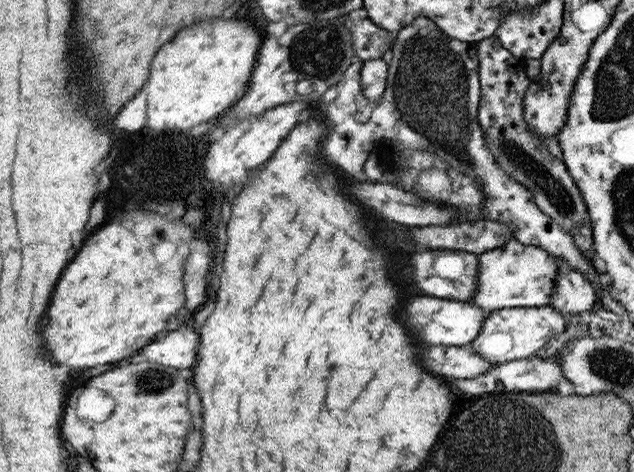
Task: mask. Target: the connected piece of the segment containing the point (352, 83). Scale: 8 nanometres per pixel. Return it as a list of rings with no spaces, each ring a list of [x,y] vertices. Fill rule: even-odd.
[[[418,17],[409,26],[403,27],[395,33],[389,50],[387,81],[384,93],[378,100],[368,99],[361,93],[361,81],[357,77],[357,69],[351,68],[337,85],[326,90],[320,98],[320,107],[324,107],[324,119],[330,123],[329,134],[326,135],[322,147],[326,149],[326,157],[340,165],[348,175],[356,177],[358,181],[366,179],[362,173],[364,161],[370,153],[376,151],[374,143],[385,141],[399,142],[403,149],[425,149],[433,151],[450,167],[457,169],[462,175],[482,184],[485,202],[482,215],[484,220],[494,220],[505,223],[514,238],[520,243],[541,247],[550,255],[561,257],[574,271],[579,271],[595,289],[597,303],[601,304],[600,296],[603,289],[612,291],[610,279],[600,263],[589,262],[582,251],[576,246],[574,238],[560,227],[549,215],[546,215],[534,201],[534,196],[522,183],[518,183],[496,163],[496,158],[488,147],[485,133],[478,124],[478,109],[480,107],[480,66],[478,66],[477,43],[462,42],[446,35],[433,20]],[[362,107],[370,107],[370,115],[362,115]]]

